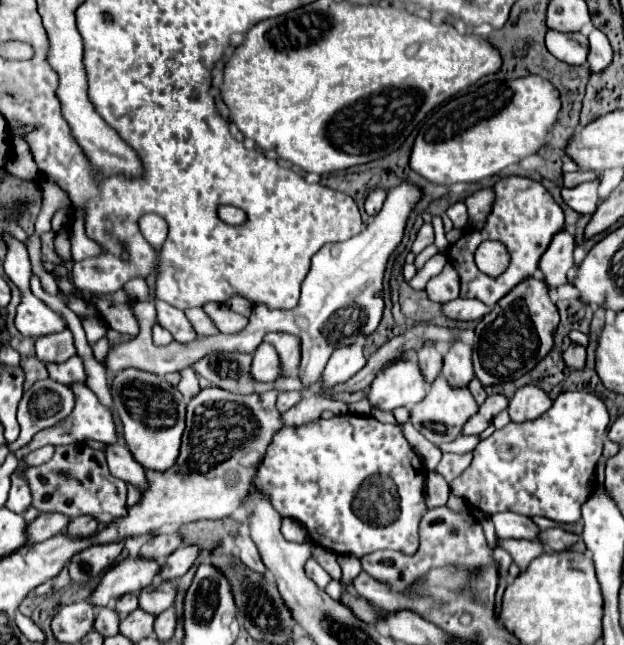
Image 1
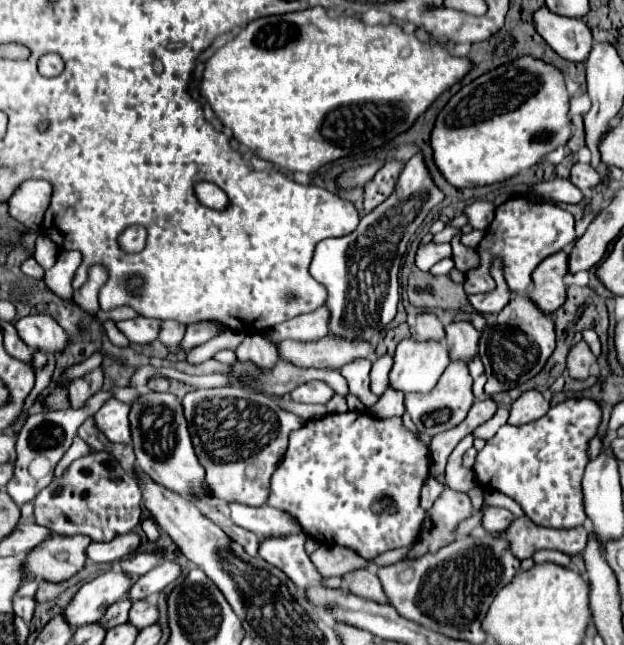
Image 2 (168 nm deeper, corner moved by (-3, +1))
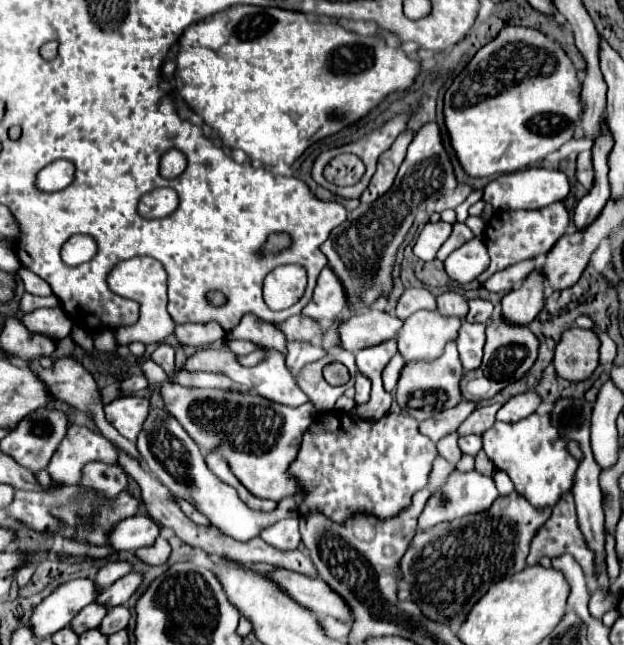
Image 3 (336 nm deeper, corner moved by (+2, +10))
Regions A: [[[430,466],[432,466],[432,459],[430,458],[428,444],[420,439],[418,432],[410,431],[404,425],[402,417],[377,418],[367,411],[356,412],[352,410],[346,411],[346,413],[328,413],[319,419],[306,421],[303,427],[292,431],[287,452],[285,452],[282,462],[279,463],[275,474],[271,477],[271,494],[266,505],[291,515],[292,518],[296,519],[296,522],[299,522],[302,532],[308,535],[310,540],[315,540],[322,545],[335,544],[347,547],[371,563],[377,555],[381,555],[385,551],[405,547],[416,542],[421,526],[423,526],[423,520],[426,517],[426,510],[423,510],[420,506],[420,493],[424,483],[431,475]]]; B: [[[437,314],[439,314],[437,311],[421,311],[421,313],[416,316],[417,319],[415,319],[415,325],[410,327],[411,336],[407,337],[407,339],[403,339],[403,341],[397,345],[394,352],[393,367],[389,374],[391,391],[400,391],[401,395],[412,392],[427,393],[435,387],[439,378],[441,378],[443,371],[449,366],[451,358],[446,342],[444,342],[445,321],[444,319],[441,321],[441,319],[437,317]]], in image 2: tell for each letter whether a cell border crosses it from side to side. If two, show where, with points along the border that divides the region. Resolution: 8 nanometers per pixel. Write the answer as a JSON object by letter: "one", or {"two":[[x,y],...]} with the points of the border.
{"A":"one","B":{"two":[[410,337],[427,339],[443,340]]}}

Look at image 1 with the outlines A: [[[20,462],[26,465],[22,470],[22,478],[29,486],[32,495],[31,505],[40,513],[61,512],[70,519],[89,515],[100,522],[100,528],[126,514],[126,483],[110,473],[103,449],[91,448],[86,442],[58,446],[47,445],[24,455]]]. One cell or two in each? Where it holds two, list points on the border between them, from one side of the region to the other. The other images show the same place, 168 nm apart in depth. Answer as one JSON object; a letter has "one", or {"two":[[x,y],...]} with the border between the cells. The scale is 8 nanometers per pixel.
{"A":{"two":[[55,446],[47,461],[26,466]]}}

